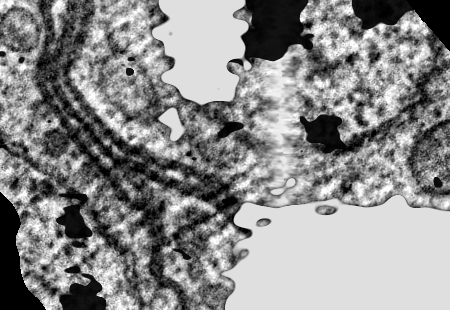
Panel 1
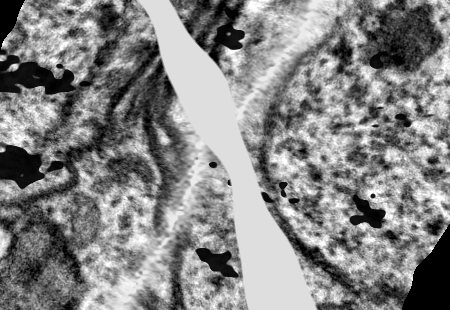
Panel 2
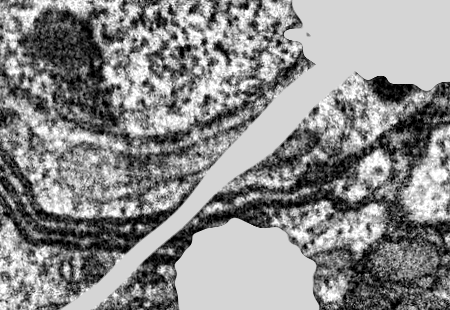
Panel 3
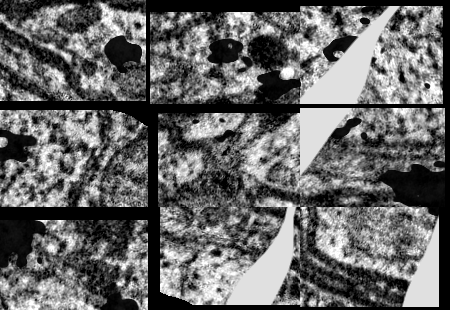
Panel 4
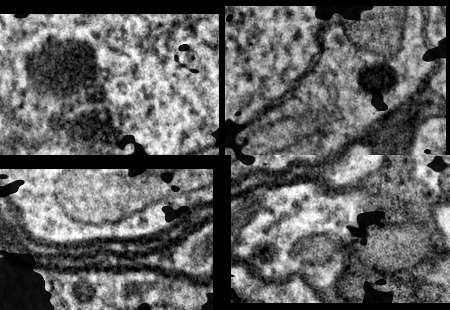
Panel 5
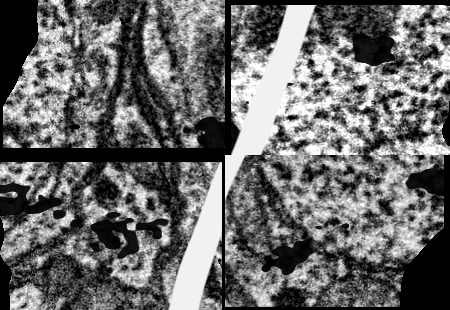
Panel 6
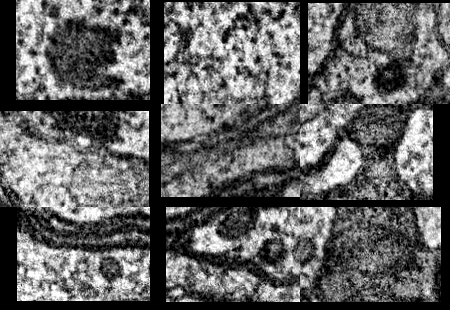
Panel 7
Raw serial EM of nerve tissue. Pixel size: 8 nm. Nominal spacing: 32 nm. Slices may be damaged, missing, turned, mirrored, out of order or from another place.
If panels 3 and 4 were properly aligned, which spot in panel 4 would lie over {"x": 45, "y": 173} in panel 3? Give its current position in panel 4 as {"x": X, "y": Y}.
{"x": 336, "y": 214}

